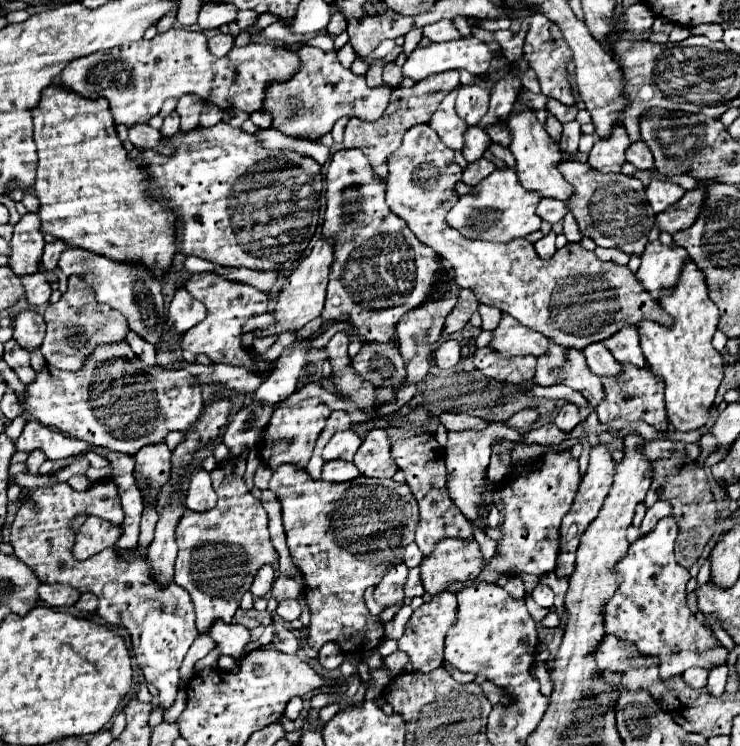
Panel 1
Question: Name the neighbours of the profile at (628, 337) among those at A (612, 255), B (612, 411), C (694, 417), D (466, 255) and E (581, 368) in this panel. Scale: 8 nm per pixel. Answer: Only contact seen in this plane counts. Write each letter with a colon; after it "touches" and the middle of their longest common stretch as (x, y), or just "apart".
A: apart
B: touches (634, 366)
C: touches (641, 348)
D: touches (620, 330)
E: apart

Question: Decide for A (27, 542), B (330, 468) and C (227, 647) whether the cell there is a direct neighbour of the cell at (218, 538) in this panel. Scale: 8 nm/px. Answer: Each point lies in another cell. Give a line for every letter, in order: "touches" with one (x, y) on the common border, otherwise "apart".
A: touches (191, 602)
B: apart
C: touches (219, 620)

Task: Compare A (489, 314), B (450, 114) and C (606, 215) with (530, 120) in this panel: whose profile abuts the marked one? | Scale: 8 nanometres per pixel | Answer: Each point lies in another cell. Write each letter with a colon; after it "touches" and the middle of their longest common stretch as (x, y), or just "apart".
A: apart
B: apart
C: touches (566, 180)

